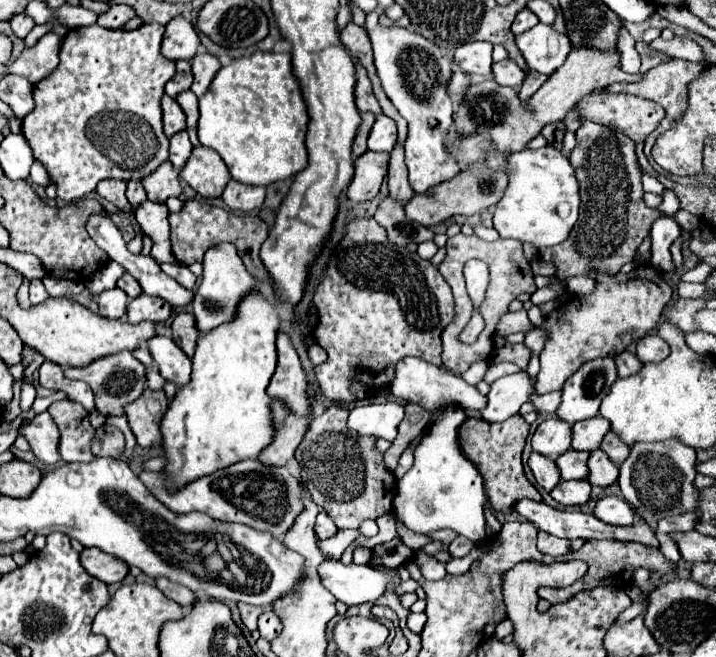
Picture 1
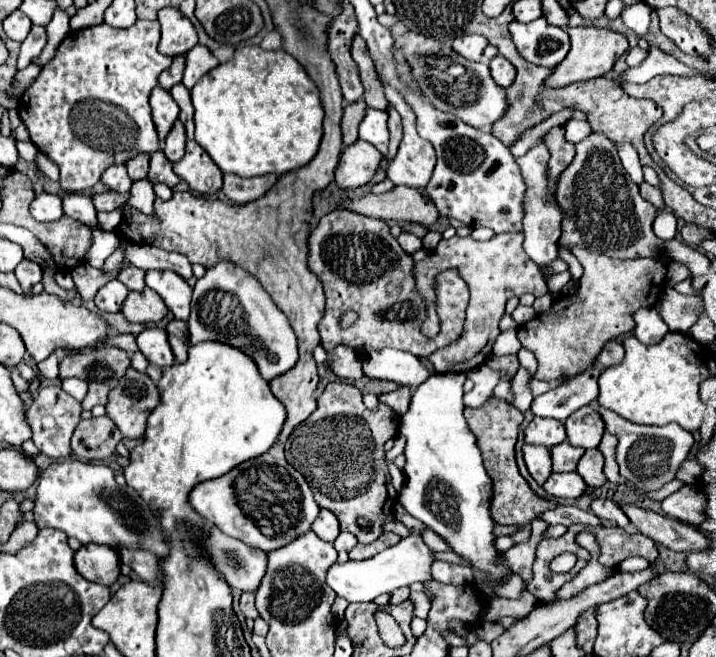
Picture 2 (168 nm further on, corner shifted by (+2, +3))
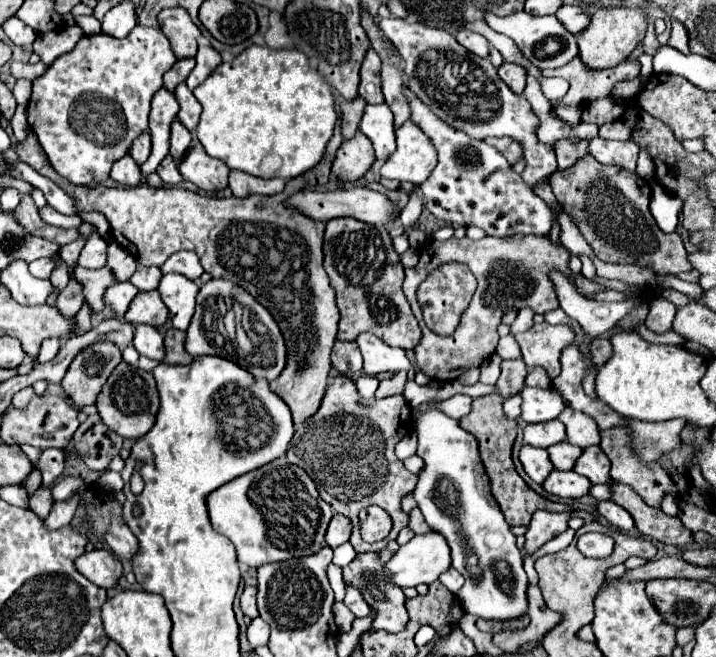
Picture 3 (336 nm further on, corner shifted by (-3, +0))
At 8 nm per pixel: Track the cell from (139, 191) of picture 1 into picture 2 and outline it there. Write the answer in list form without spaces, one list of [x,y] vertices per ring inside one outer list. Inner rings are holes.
[[[135,156],[133,160],[129,160],[127,172],[129,172],[129,178],[133,182],[147,178],[147,172],[149,172],[149,156]]]

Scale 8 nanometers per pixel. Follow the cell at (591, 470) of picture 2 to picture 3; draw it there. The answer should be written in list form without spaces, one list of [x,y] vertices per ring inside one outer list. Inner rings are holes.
[[[586,447],[578,457],[574,471],[588,477],[590,483],[610,483],[610,461],[600,447]]]

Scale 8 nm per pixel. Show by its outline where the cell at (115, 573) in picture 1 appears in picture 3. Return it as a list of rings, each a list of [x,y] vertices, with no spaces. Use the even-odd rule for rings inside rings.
[[[106,549],[86,551],[76,559],[76,569],[86,579],[94,581],[98,587],[104,587],[104,589],[116,587],[116,581],[122,575],[122,563],[116,561],[116,557]]]

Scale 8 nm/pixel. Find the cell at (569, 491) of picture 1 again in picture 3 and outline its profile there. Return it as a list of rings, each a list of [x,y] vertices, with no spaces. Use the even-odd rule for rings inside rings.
[[[554,469],[546,481],[542,483],[542,487],[556,495],[556,497],[564,497],[564,499],[580,499],[588,493],[590,489],[590,481],[584,475],[578,475],[576,471],[560,471]]]

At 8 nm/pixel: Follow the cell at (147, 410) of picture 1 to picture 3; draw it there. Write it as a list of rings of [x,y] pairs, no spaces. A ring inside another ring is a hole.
[[[124,361],[106,379],[106,383],[96,399],[96,409],[98,409],[98,415],[102,417],[102,421],[124,439],[138,439],[138,437],[146,435],[154,425],[158,405],[160,405],[160,401],[158,401],[156,383],[154,383],[152,373],[132,367]]]

